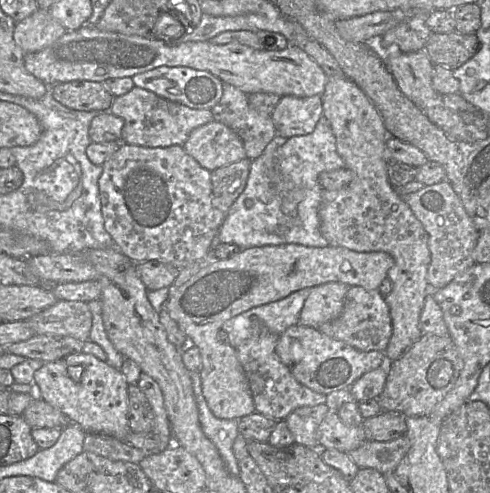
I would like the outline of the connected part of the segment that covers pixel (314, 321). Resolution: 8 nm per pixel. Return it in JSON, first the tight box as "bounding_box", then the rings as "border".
{"bounding_box":[299,282,348,328],"border":[[[329,282],[311,288],[299,318],[299,324],[319,328],[337,318],[344,307],[348,288],[344,283]]]}

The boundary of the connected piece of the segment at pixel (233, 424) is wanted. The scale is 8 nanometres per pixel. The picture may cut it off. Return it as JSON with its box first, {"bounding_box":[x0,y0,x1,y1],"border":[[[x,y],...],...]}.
{"bounding_box":[190,372,239,477],"border":[[[199,372],[190,373],[202,431],[218,449],[228,472],[239,477],[239,466],[233,453],[233,442],[239,435],[239,419],[219,419],[215,417],[203,395]]]}

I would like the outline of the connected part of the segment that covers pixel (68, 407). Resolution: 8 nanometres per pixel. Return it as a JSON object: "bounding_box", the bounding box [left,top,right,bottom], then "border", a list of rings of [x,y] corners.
{"bounding_box":[33,353,130,440],"border":[[[72,353],[63,359],[45,363],[34,373],[33,393],[59,409],[87,433],[99,433],[120,440],[130,433],[128,386],[123,373],[92,354]]]}

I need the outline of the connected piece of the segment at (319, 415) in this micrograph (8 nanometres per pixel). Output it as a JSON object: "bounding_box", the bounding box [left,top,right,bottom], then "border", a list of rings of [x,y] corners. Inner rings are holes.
{"bounding_box":[284,404,328,449],"border":[[[325,404],[303,406],[292,411],[284,420],[294,437],[295,443],[311,449],[320,449],[317,428],[328,413]]]}

